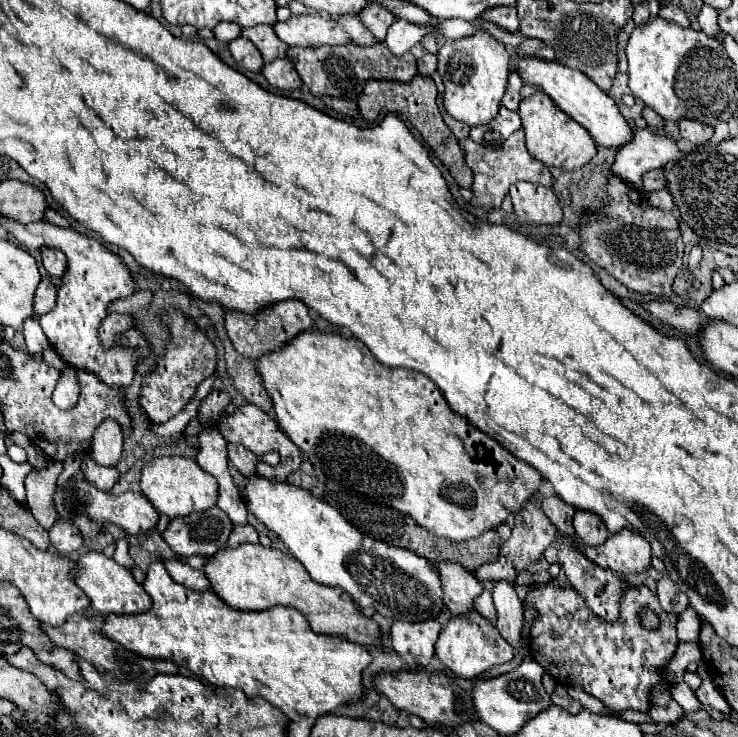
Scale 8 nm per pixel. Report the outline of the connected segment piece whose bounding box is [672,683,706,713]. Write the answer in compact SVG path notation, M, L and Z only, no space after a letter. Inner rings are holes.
M678 683L676 687L672 687L672 697L684 707L686 713L698 711L698 709L704 709L704 707L706 707L706 705L702 705L702 703L696 699L694 691L692 691L686 683Z

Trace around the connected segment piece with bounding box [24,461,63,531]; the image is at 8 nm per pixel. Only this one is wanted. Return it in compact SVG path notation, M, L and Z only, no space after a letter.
M50 461L46 468L32 471L24 479L28 509L36 517L36 521L48 531L56 521L56 511L52 507L52 495L56 489L56 477L63 471L63 464Z

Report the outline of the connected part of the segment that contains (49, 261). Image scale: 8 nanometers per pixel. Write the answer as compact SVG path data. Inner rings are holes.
M42 249L42 265L48 271L50 277L64 277L64 273L68 271L68 257L58 251L58 249Z

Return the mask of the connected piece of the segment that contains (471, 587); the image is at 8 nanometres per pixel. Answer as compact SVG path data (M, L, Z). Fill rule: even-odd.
M436 563L444 585L444 603L452 615L466 615L474 609L476 597L482 593L482 583L462 569L458 563Z

